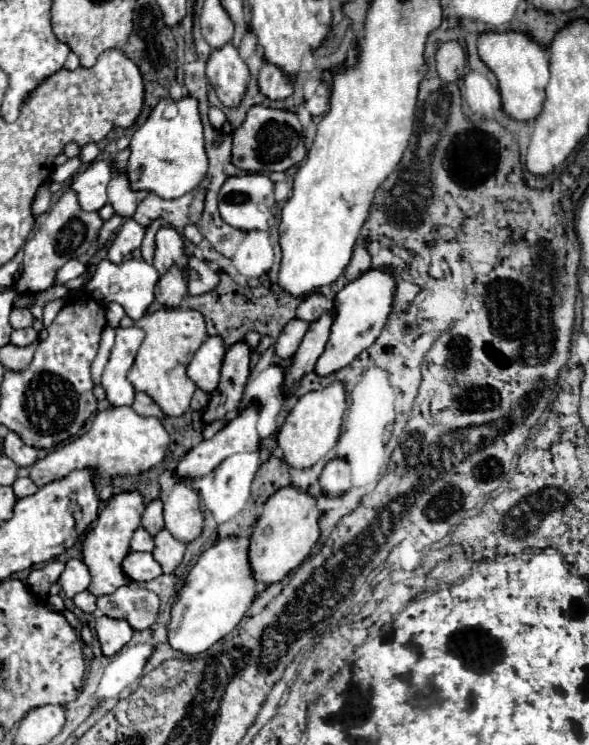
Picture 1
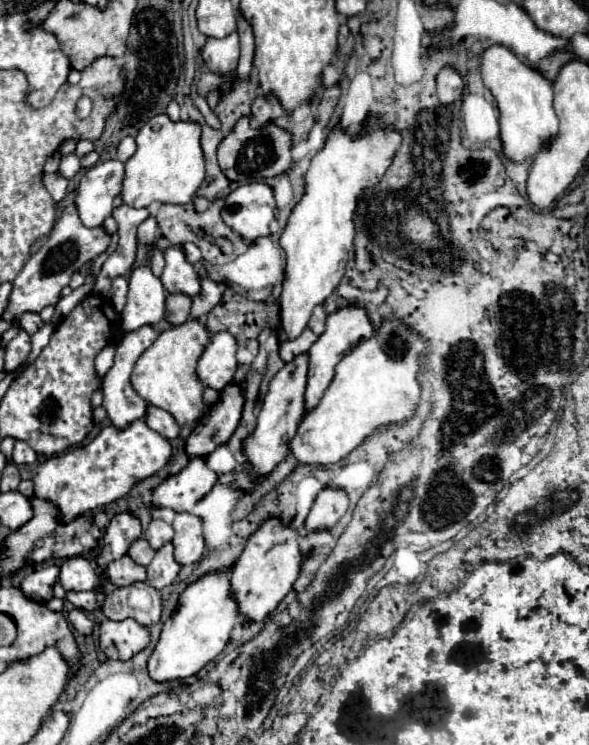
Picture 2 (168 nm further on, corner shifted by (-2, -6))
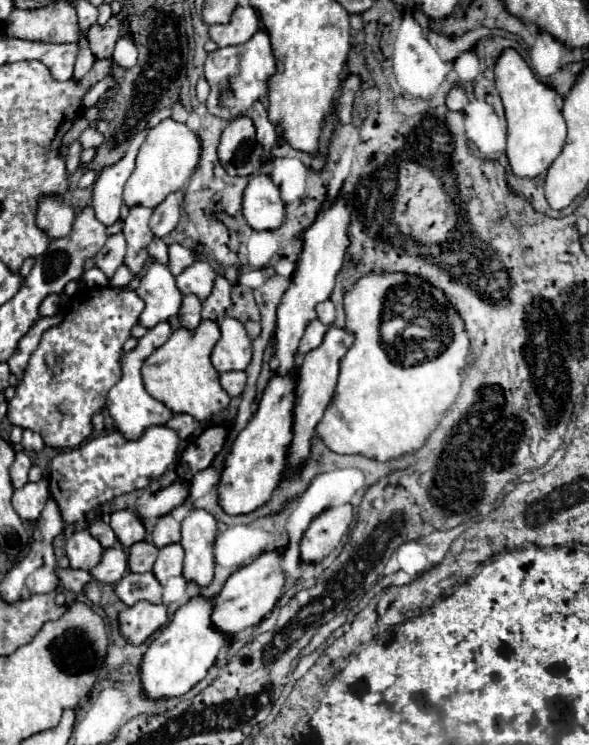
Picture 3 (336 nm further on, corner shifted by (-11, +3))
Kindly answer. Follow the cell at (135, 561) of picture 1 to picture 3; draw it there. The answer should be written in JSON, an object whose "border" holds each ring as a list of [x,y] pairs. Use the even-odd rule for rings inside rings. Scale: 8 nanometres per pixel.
{"border":[[[107,548],[103,552],[101,562],[91,570],[91,576],[97,582],[107,582],[107,584],[115,584],[123,578],[123,574],[127,572],[127,556],[121,548]]]}

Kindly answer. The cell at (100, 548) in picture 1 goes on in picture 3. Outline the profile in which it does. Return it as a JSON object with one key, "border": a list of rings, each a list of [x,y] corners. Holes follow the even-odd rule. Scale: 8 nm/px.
{"border":[[[117,510],[111,514],[111,528],[123,546],[131,546],[145,538],[145,526],[141,518],[131,510]]]}

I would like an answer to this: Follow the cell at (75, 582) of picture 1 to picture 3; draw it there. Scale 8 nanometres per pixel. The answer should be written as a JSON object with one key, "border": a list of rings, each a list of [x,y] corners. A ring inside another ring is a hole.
{"border":[[[77,532],[67,540],[67,558],[71,560],[71,568],[79,570],[91,570],[95,564],[99,564],[103,556],[103,546],[87,532]]]}

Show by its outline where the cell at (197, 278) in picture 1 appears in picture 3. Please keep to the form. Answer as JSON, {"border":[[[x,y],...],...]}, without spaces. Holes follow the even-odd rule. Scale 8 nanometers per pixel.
{"border":[[[217,276],[213,284],[213,292],[207,300],[203,300],[203,312],[201,316],[205,320],[217,320],[231,304],[231,284],[225,276]]]}

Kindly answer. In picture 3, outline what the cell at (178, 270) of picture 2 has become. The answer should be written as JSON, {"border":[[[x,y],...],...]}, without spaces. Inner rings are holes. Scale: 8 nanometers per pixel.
{"border":[[[195,260],[177,276],[177,288],[183,294],[197,294],[201,300],[205,300],[211,294],[213,280],[215,280],[215,272],[209,266],[209,262]]]}

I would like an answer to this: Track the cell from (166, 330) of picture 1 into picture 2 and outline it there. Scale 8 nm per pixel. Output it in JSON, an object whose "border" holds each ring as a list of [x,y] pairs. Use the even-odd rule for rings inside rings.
{"border":[[[188,319],[186,323],[160,333],[154,345],[146,349],[146,353],[142,353],[142,357],[134,365],[132,371],[134,391],[146,403],[172,413],[180,425],[198,421],[200,413],[206,411],[206,405],[202,401],[202,393],[206,385],[202,385],[202,381],[196,375],[196,363],[204,353],[208,341],[210,341],[210,333],[204,327],[204,323],[198,319]]]}

